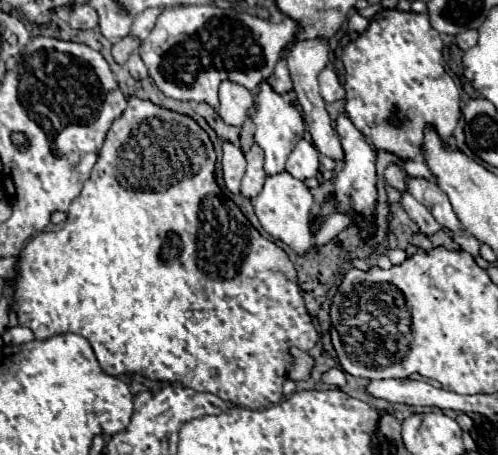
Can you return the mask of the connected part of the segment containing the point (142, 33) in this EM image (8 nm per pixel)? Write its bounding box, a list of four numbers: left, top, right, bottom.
[132,9,160,39]

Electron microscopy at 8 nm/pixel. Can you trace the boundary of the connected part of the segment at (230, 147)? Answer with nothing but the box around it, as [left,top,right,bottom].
[222,141,246,193]

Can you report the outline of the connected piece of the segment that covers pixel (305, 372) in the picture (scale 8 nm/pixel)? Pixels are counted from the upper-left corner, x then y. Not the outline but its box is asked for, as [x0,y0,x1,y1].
[290,347,314,381]

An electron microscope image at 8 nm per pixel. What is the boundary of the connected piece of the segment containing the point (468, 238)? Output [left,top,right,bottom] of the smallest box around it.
[454,234,480,257]

